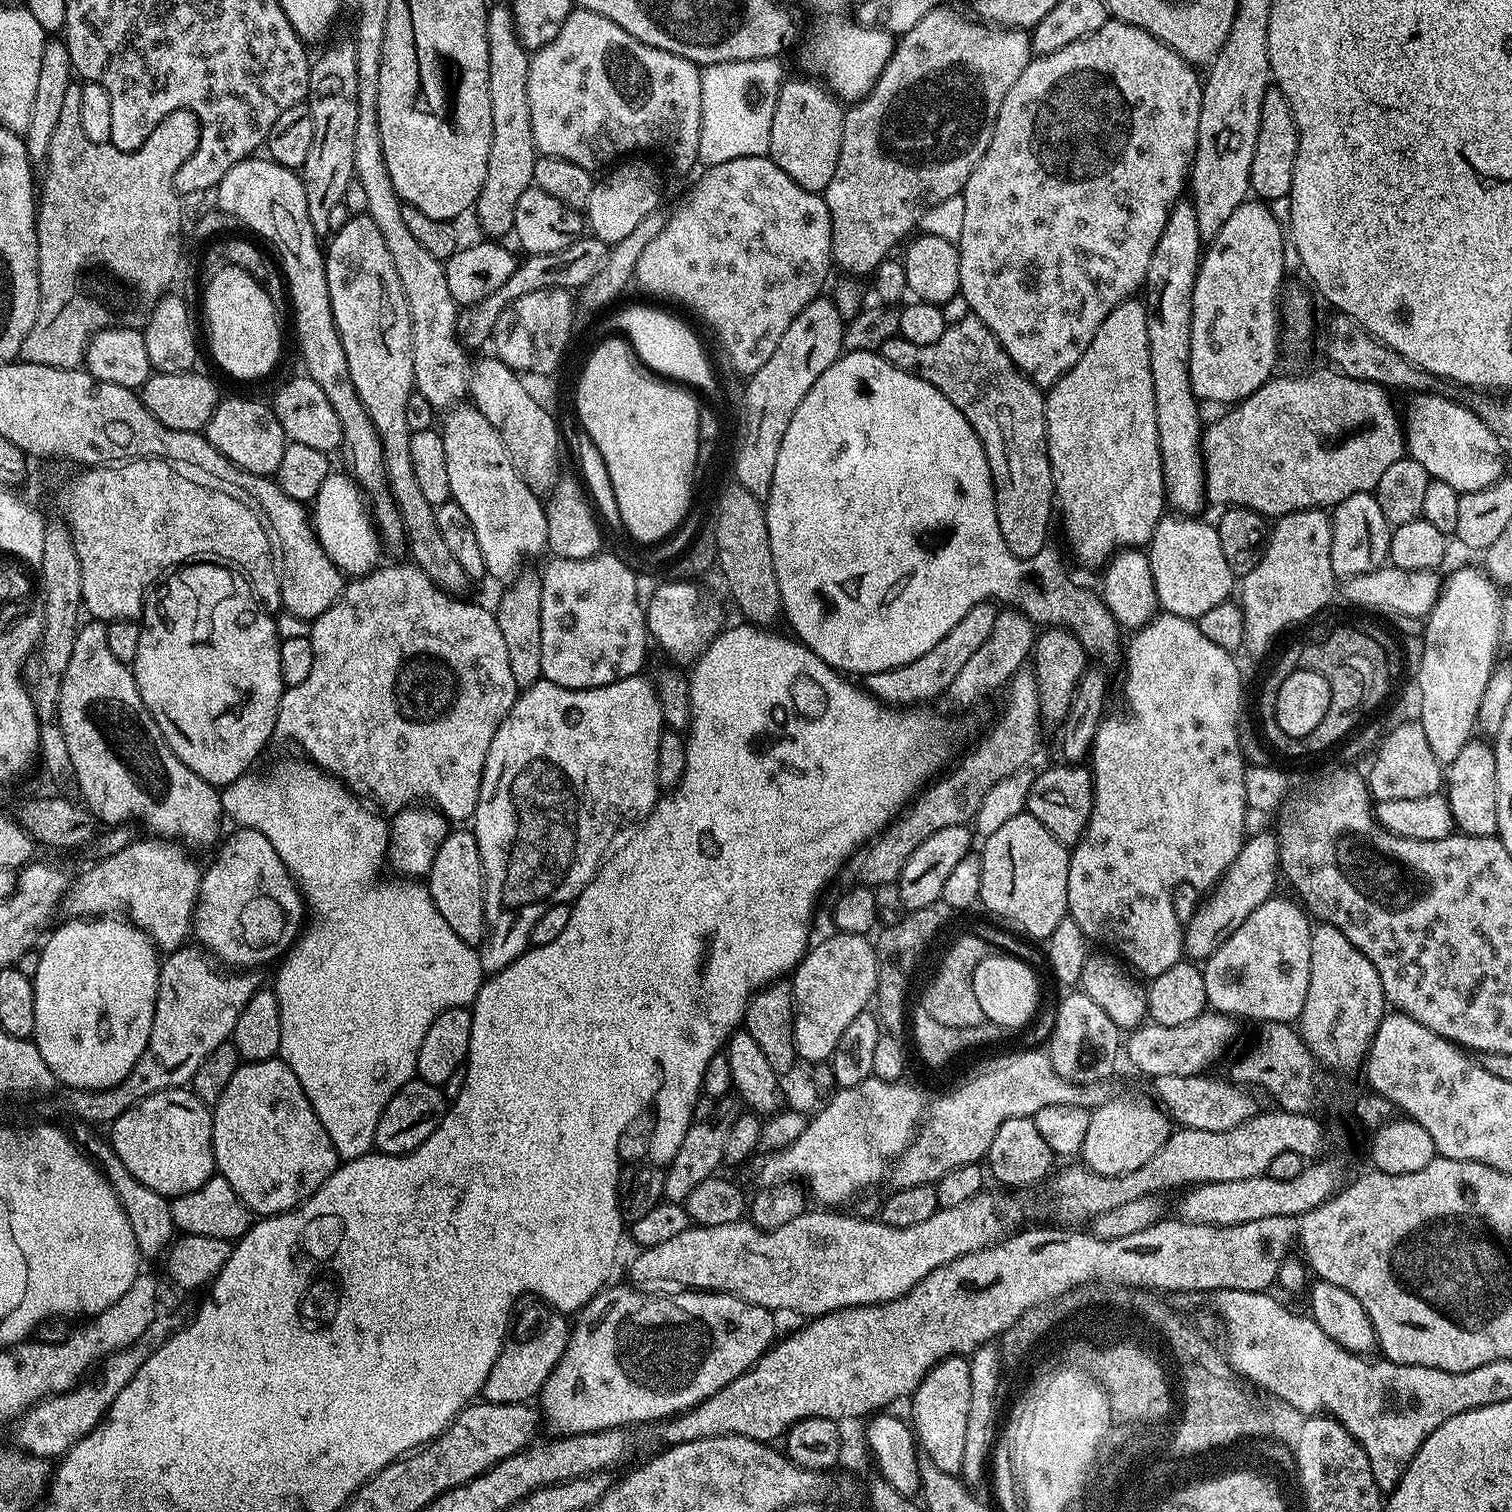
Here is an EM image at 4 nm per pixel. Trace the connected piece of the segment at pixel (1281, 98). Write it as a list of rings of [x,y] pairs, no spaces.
[[[1269,86],[1262,98],[1262,118],[1258,126],[1258,146],[1254,146],[1254,162],[1250,166],[1251,195],[1264,202],[1283,201],[1290,194],[1294,182],[1294,162],[1298,154],[1300,130],[1292,113],[1286,94],[1275,86]]]

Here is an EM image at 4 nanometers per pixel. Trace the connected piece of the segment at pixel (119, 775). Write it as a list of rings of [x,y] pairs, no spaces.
[[[89,619],[87,623],[81,623],[76,629],[74,648],[62,678],[59,717],[70,762],[73,763],[74,784],[80,787],[84,795],[83,803],[97,821],[105,820],[111,826],[123,825],[138,816],[156,831],[153,833],[157,837],[181,838],[186,842],[193,840],[196,844],[215,845],[222,821],[220,792],[198,778],[198,774],[194,774],[194,770],[186,767],[174,754],[174,750],[170,750],[162,730],[158,730],[158,722],[154,722],[150,710],[146,710],[142,702],[142,694],[138,694],[131,667],[118,662],[110,650],[106,639],[107,623],[94,619]]]

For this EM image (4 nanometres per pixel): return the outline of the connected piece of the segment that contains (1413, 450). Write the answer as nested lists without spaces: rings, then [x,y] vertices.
[[[1416,394],[1411,397],[1412,405],[1406,416],[1406,452],[1411,459],[1418,461],[1433,480],[1446,482],[1454,486],[1458,493],[1473,492],[1490,486],[1505,475],[1504,456],[1500,453],[1501,437],[1495,436],[1475,411],[1463,408],[1441,394]]]

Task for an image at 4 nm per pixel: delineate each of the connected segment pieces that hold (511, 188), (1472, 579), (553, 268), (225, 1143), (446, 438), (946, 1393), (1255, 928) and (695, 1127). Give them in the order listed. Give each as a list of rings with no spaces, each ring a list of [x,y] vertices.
[[[507,3],[492,4],[488,10],[488,89],[490,90],[490,158],[486,162],[486,182],[476,199],[474,215],[488,238],[504,238],[514,226],[514,206],[522,190],[533,187],[534,162],[538,155],[534,130],[530,126],[528,97],[529,49],[520,42],[516,22]]]
[[[1460,568],[1447,581],[1443,581],[1436,604],[1423,621],[1422,637],[1424,649],[1419,668],[1415,669],[1415,691],[1422,696],[1422,714],[1420,725],[1426,730],[1426,738],[1430,741],[1430,750],[1434,750],[1434,758],[1442,766],[1447,766],[1458,758],[1462,746],[1466,746],[1476,732],[1478,705],[1482,703],[1482,693],[1486,690],[1486,682],[1490,682],[1492,669],[1497,667],[1496,651],[1502,648],[1500,635],[1500,609],[1502,592],[1495,580],[1479,568]]]
[[[581,238],[575,240],[566,250],[558,250],[554,254],[538,254],[521,259],[516,265],[514,274],[494,290],[480,304],[473,304],[467,310],[461,311],[456,318],[456,331],[460,337],[461,344],[465,349],[480,348],[491,337],[498,318],[512,303],[522,294],[534,294],[534,290],[543,288],[567,288],[577,290],[583,284],[591,285],[604,267],[604,262],[608,258],[609,245],[603,244],[601,240],[595,238]]]
[[[282,1059],[241,1063],[240,1068],[234,1070],[234,1078],[226,1082],[226,1090],[222,1090],[222,1098],[218,1098],[211,1113],[216,1172],[234,1186],[234,1194],[238,1194],[249,1212],[257,1217],[277,1216],[279,1212],[298,1207],[324,1185],[326,1178],[330,1178],[338,1166],[334,1142],[330,1142],[326,1126],[318,1122],[318,1114],[314,1114],[314,1106],[310,1106],[310,1098],[306,1098],[302,1082],[298,1082],[294,1070],[290,1070]]]
[[[465,408],[450,414],[453,415],[441,433],[452,499],[470,519],[486,561],[487,575],[508,582],[522,570],[528,558],[543,553],[547,547],[548,515],[539,495],[517,474],[494,426],[476,409]]]
[[[963,1355],[946,1356],[926,1373],[910,1397],[911,1427],[923,1455],[929,1456],[938,1470],[960,1472],[966,1443],[966,1414],[970,1414],[970,1366]]]
[[[1273,898],[1262,902],[1262,906],[1258,906],[1258,910],[1254,910],[1254,914],[1250,914],[1250,918],[1246,918],[1246,922],[1234,930],[1234,934],[1225,936],[1212,955],[1203,961],[1209,1009],[1225,1012],[1233,1018],[1245,1016],[1255,1022],[1299,1021],[1302,1006],[1306,1002],[1306,986],[1310,986],[1310,938],[1313,925],[1308,924],[1309,913],[1295,899],[1292,900]]]
[[[729,1094],[722,1100],[715,1101],[711,1114],[697,1119],[688,1125],[686,1138],[682,1138],[682,1146],[678,1146],[678,1154],[666,1166],[664,1173],[664,1200],[668,1202],[683,1202],[698,1186],[698,1182],[706,1182],[717,1171],[716,1167],[724,1164],[724,1147],[726,1134],[730,1126],[740,1117],[742,1104],[735,1095]]]

